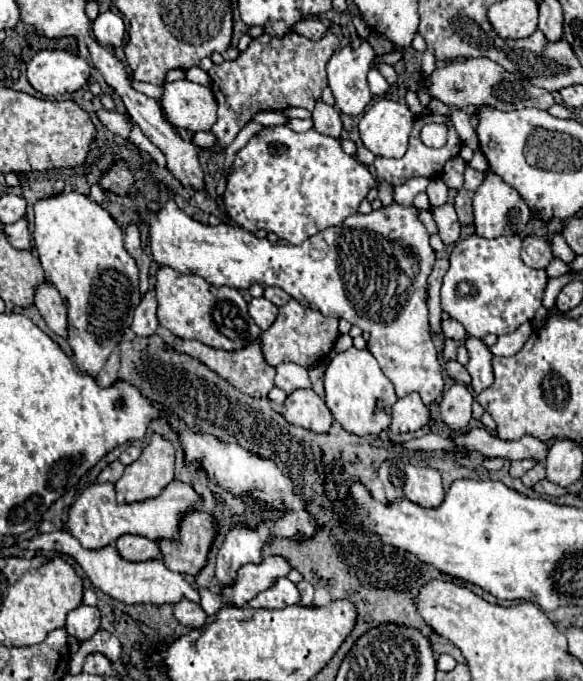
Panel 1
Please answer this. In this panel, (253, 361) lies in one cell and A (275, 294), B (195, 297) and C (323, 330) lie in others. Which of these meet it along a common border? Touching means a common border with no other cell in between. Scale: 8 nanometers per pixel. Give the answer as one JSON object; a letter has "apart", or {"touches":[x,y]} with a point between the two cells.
{"A":"apart","B":{"touches":[216,347]},"C":{"touches":[263,356]}}

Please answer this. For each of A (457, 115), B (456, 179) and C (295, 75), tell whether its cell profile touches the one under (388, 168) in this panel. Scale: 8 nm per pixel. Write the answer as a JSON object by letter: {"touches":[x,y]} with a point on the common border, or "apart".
{"A":{"touches":[455,129]},"B":{"touches":[446,163]},"C":"apart"}

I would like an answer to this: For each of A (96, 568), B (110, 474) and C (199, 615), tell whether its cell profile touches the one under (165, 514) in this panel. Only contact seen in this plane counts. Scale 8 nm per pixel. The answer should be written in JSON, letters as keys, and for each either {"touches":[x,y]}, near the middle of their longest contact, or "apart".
{"A":{"touches":[86,547]},"B":{"touches":[106,481]},"C":"apart"}

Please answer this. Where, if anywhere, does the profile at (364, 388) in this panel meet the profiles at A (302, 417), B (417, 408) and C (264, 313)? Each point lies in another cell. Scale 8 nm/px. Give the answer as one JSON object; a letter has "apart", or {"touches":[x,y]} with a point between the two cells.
{"A":{"touches":[328,408]},"B":{"touches":[391,412]},"C":"apart"}

